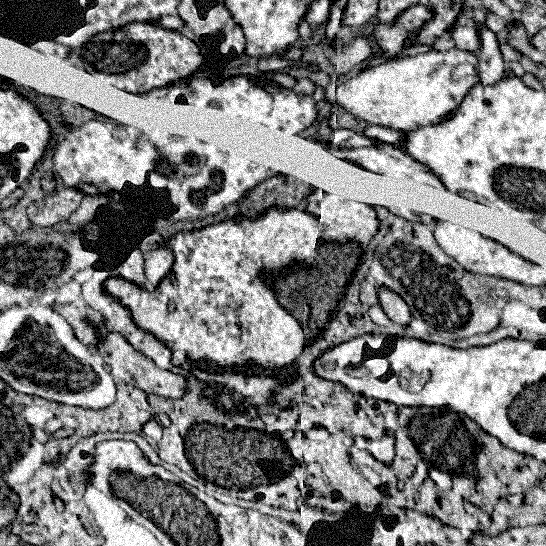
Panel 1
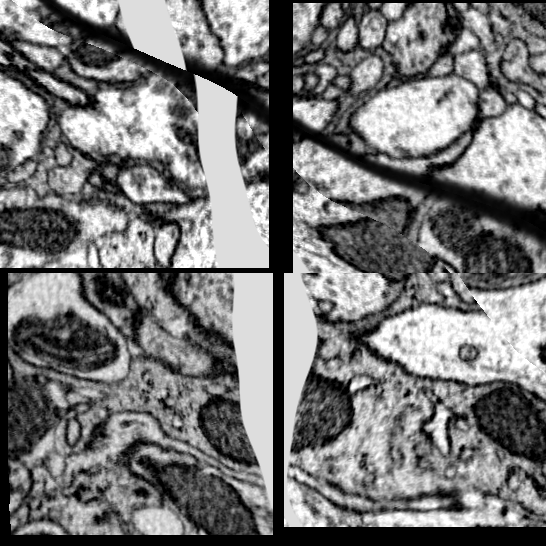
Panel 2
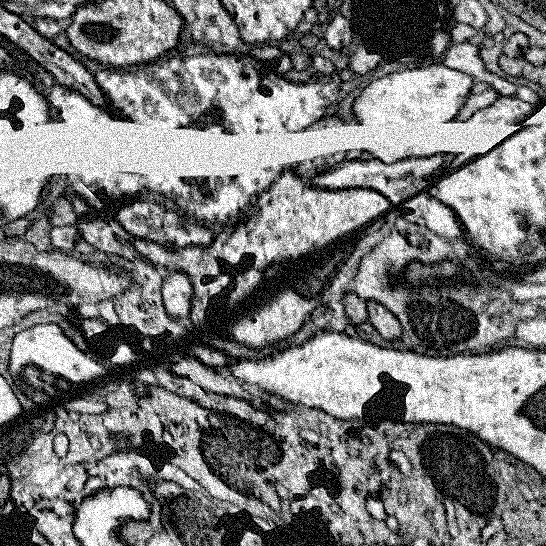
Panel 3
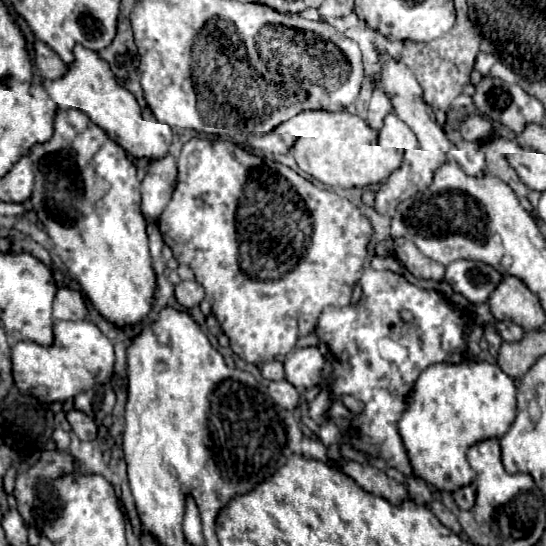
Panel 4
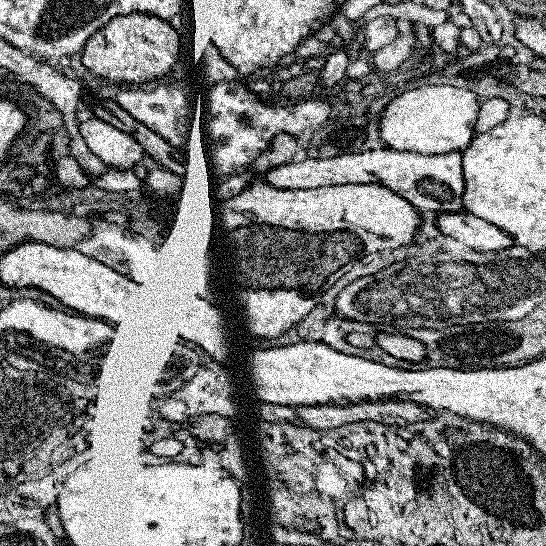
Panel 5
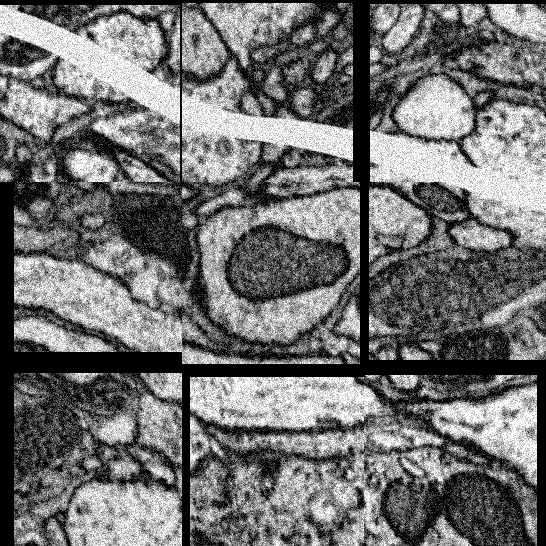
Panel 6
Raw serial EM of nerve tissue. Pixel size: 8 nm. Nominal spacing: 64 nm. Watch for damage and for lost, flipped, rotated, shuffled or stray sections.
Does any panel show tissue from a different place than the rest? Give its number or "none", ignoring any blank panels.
4

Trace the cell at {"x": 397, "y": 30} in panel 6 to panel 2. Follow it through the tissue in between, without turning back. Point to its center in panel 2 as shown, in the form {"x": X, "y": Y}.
{"x": 365, "y": 75}

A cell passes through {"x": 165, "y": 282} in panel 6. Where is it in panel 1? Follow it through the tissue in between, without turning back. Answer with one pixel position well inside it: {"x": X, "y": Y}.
{"x": 158, "y": 264}

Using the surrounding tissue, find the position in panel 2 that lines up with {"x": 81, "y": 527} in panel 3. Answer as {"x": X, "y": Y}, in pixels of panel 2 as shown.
{"x": 95, "y": 518}

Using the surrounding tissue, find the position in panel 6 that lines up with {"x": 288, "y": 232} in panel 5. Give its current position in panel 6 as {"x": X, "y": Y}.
{"x": 298, "y": 238}

